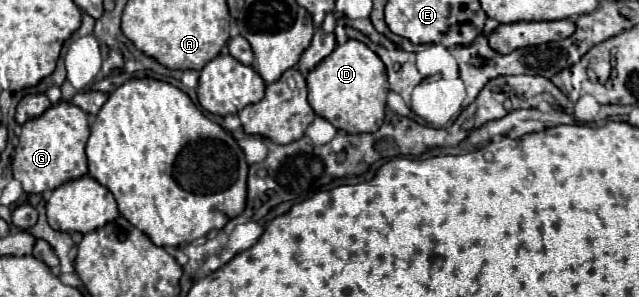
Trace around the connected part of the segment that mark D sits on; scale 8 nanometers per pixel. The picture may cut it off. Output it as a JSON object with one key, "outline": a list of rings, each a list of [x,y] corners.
{"outline":[[[350,39],[338,45],[314,71],[308,73],[308,103],[316,115],[334,123],[346,133],[374,133],[385,117],[389,83],[380,57],[364,43]]]}

